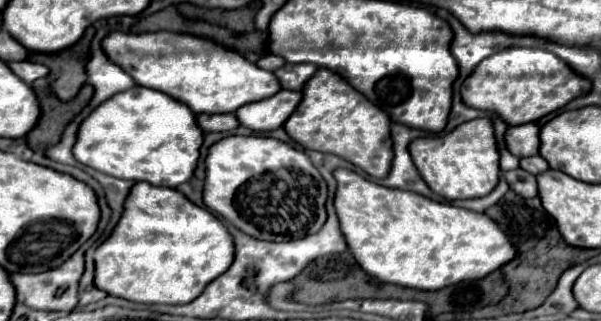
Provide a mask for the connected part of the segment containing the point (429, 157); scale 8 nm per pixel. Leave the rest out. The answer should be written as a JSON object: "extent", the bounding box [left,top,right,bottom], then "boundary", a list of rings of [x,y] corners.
{"extent":[409,119,499,199],"boundary":[[[473,119],[457,125],[445,137],[419,137],[409,145],[411,159],[429,185],[429,189],[443,199],[473,199],[485,197],[493,191],[499,179],[499,153],[489,119]]]}

